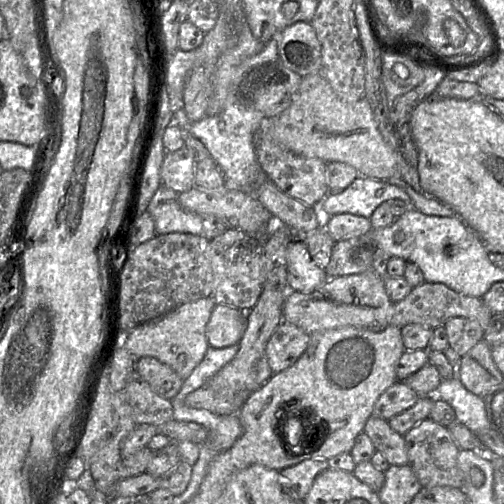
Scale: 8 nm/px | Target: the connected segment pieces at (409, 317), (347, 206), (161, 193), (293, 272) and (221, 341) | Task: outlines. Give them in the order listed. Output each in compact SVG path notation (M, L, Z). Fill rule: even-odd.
M423 282L412 288L403 300L394 303L389 324L400 329L408 324L418 324L429 329L435 329L443 326L451 318L462 317L478 321L485 330L492 316L493 313L479 298L457 293L442 283Z
M358 176L346 189L329 193L322 204L323 219L337 214L350 213L370 219L384 202L399 199L412 205L409 195L400 187L386 180Z
M161 186L153 195L147 212L151 215L156 235L186 233L203 235L203 217L181 207L178 194Z
M294 239L286 250L287 282L290 291L309 293L329 280L324 268L314 262L302 239Z
M216 305L206 326L206 338L210 347L224 348L236 345L247 327L247 314L233 306Z

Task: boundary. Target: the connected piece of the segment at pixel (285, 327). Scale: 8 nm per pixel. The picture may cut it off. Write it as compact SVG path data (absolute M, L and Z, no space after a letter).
M283 321L266 344L266 355L272 372L279 373L294 365L307 349L309 341L309 334Z

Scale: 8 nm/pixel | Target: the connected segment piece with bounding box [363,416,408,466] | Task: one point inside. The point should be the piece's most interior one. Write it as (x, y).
(390, 444)

